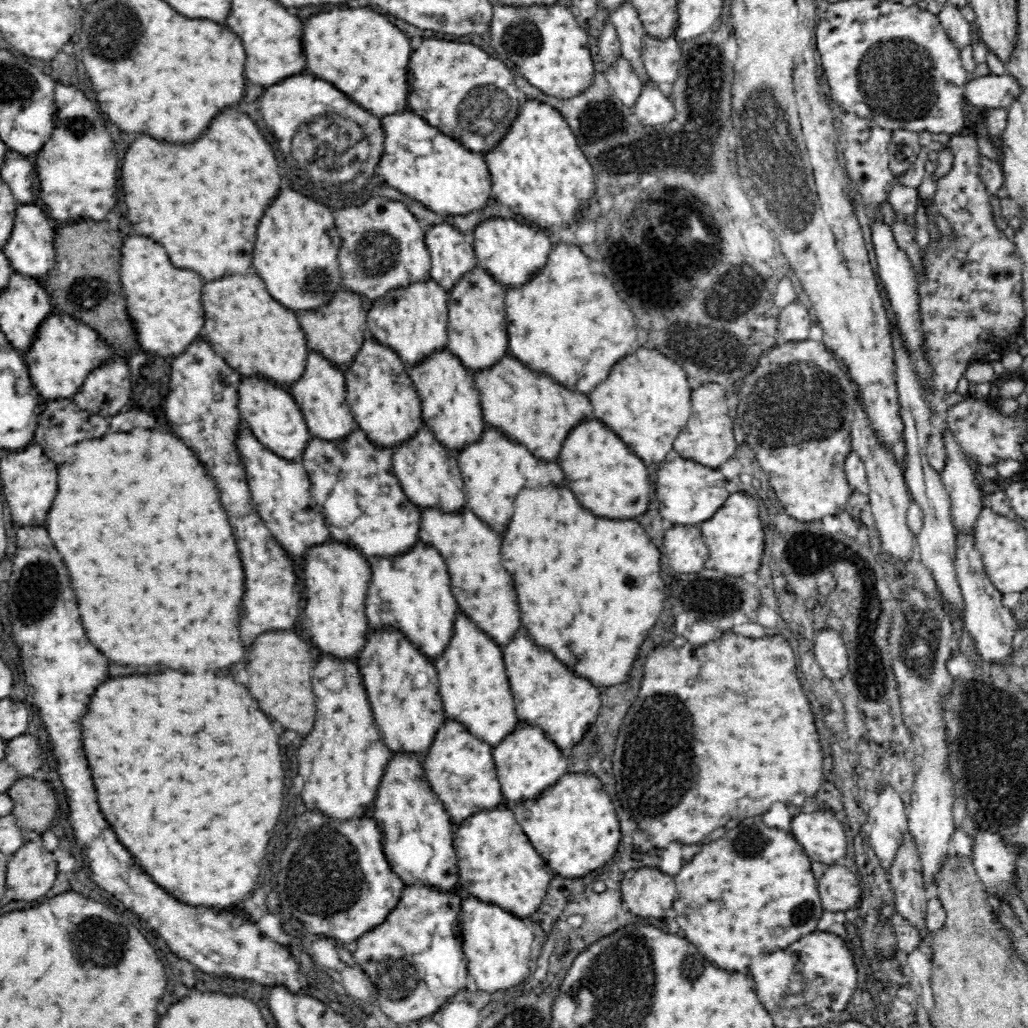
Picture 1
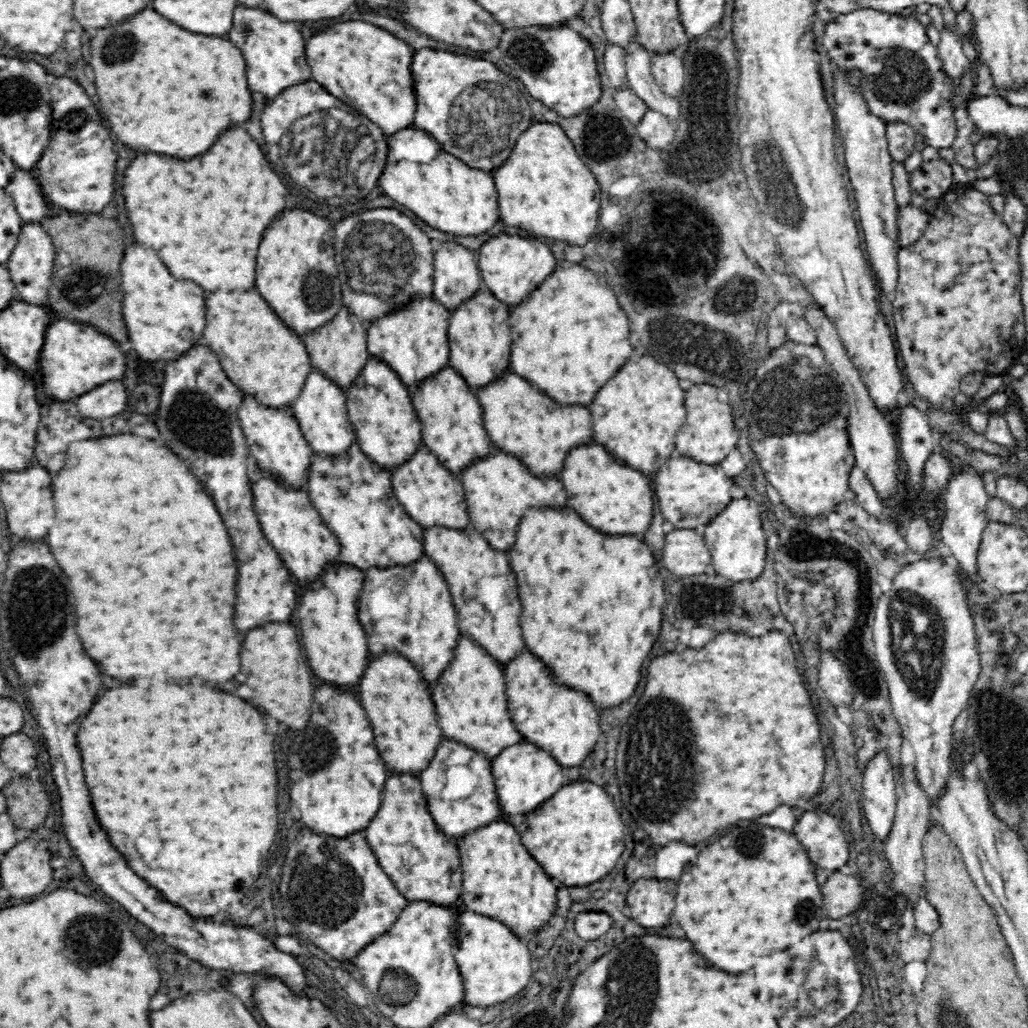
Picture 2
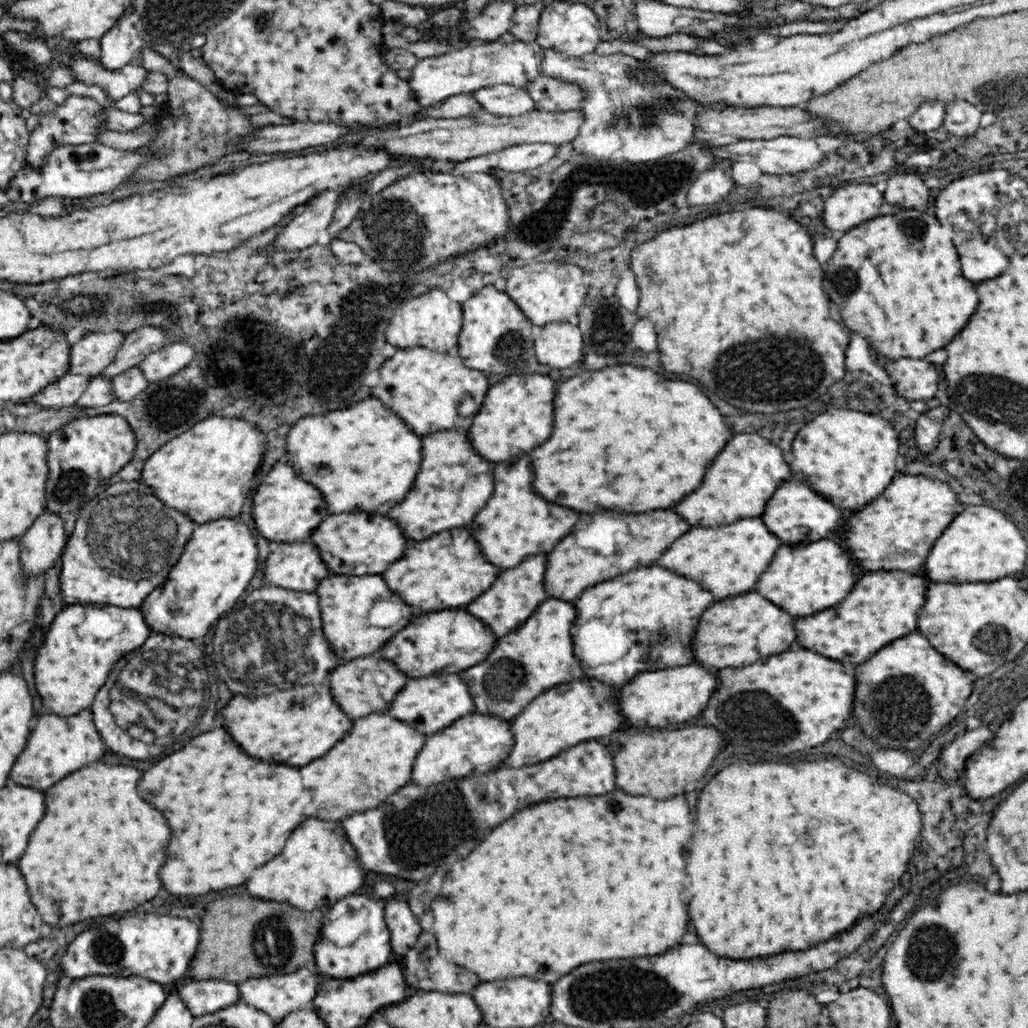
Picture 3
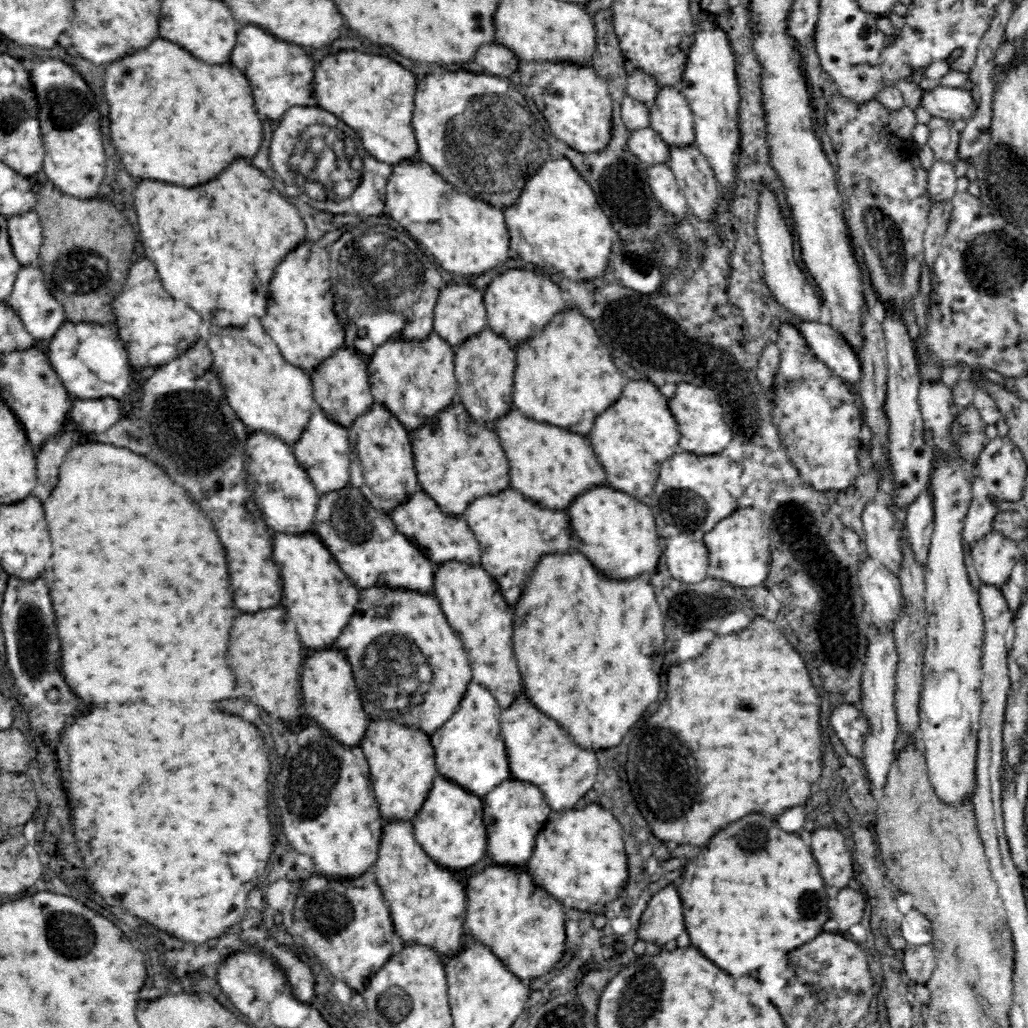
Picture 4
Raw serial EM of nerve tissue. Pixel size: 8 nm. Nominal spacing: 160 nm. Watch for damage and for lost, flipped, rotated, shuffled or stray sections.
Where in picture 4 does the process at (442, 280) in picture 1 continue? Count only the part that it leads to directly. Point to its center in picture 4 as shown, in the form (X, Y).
(460, 313)

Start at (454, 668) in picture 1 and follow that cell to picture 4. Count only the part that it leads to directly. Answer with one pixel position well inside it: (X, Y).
(469, 751)

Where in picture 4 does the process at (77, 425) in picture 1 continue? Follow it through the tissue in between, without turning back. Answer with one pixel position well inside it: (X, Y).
(48, 464)

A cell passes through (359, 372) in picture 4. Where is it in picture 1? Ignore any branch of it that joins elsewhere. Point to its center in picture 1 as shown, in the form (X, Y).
(338, 331)

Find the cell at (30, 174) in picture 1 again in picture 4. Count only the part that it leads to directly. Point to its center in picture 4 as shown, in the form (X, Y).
(25, 233)

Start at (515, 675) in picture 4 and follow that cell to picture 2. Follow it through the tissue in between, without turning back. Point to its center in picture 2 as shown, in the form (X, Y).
(464, 559)

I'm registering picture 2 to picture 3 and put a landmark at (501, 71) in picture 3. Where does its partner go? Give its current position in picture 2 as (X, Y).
(957, 494)

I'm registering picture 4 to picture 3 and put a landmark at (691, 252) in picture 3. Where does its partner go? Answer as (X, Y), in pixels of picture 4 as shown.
(779, 687)

